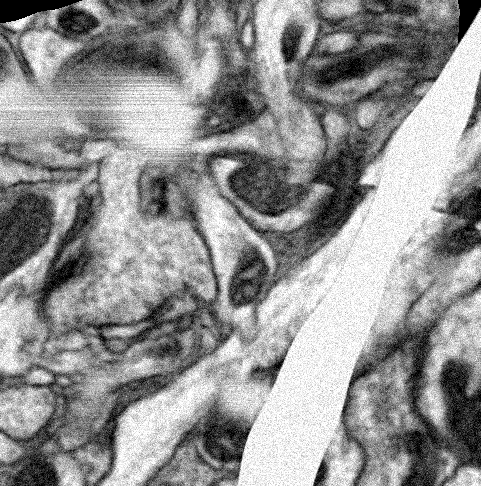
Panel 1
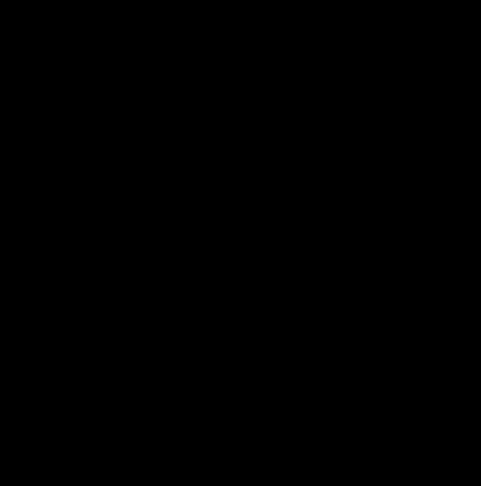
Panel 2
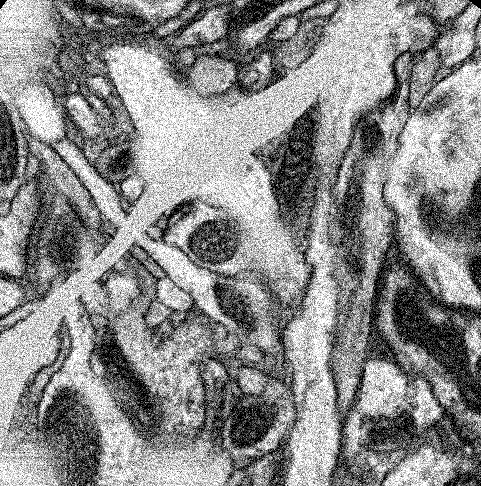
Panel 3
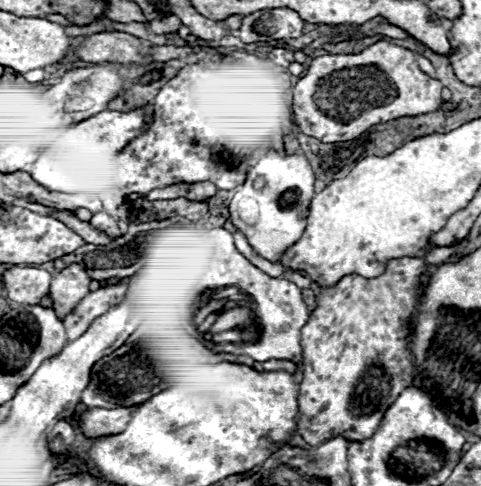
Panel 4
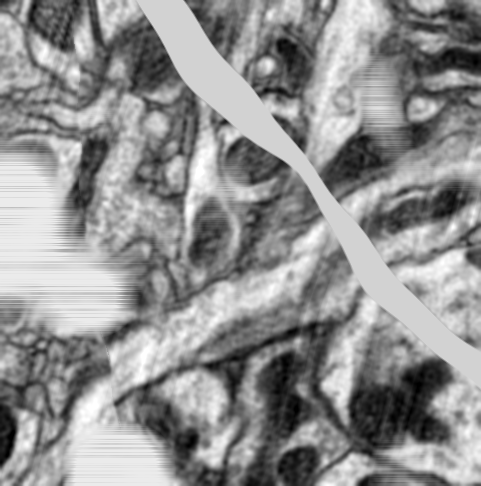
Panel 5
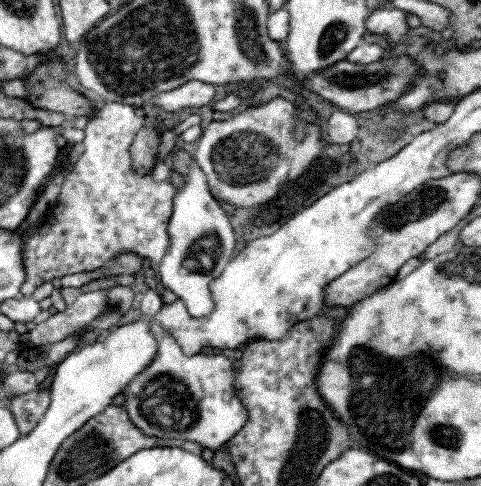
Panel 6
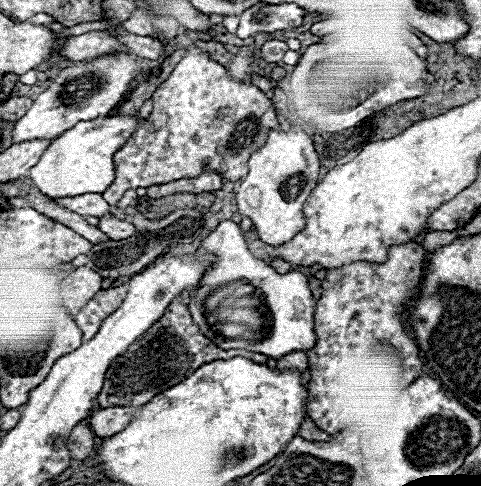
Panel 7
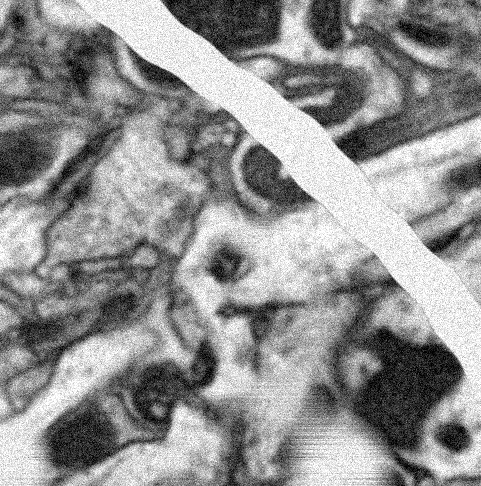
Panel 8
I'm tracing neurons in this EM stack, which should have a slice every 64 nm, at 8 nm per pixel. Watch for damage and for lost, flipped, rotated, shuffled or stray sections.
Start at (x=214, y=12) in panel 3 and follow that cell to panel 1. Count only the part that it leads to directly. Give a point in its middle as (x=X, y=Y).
(x=334, y=41)

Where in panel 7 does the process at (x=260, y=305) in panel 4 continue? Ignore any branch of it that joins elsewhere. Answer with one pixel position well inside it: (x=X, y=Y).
(x=291, y=308)

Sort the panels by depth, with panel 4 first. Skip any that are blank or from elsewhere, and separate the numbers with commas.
4, 7, 8, 6, 1, 5, 3

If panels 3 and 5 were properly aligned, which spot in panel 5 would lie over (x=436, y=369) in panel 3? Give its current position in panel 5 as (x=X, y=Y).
(x=254, y=427)

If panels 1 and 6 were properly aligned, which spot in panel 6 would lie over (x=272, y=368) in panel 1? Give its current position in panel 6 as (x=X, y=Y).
(x=225, y=351)

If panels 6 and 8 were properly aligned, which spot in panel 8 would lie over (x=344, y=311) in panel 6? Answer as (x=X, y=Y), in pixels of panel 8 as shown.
(x=370, y=291)

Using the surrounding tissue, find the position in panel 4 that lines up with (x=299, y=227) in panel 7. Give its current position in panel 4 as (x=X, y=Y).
(x=293, y=237)

